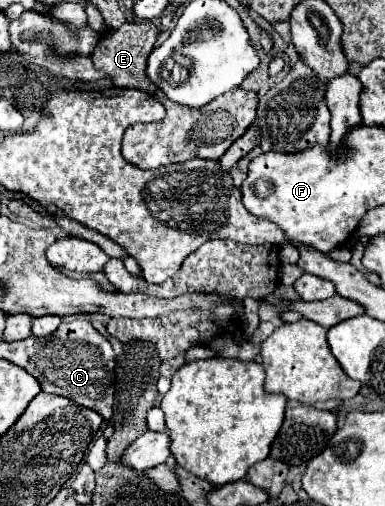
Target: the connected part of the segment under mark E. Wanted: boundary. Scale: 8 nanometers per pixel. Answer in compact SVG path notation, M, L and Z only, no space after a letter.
M146 22L146 24L123 24L120 30L108 32L104 34L104 38L98 42L98 46L92 52L92 62L96 68L104 70L114 86L118 88L140 88L148 94L156 92L156 86L146 78L144 70L146 70L146 58L152 52L156 42L156 26Z

